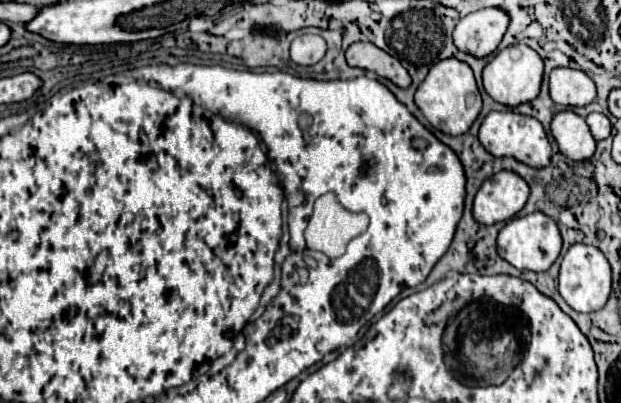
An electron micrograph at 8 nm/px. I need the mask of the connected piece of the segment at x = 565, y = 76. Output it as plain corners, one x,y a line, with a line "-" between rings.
557,68
549,76
549,92
555,104
565,108
587,106
595,100
595,82
581,70

